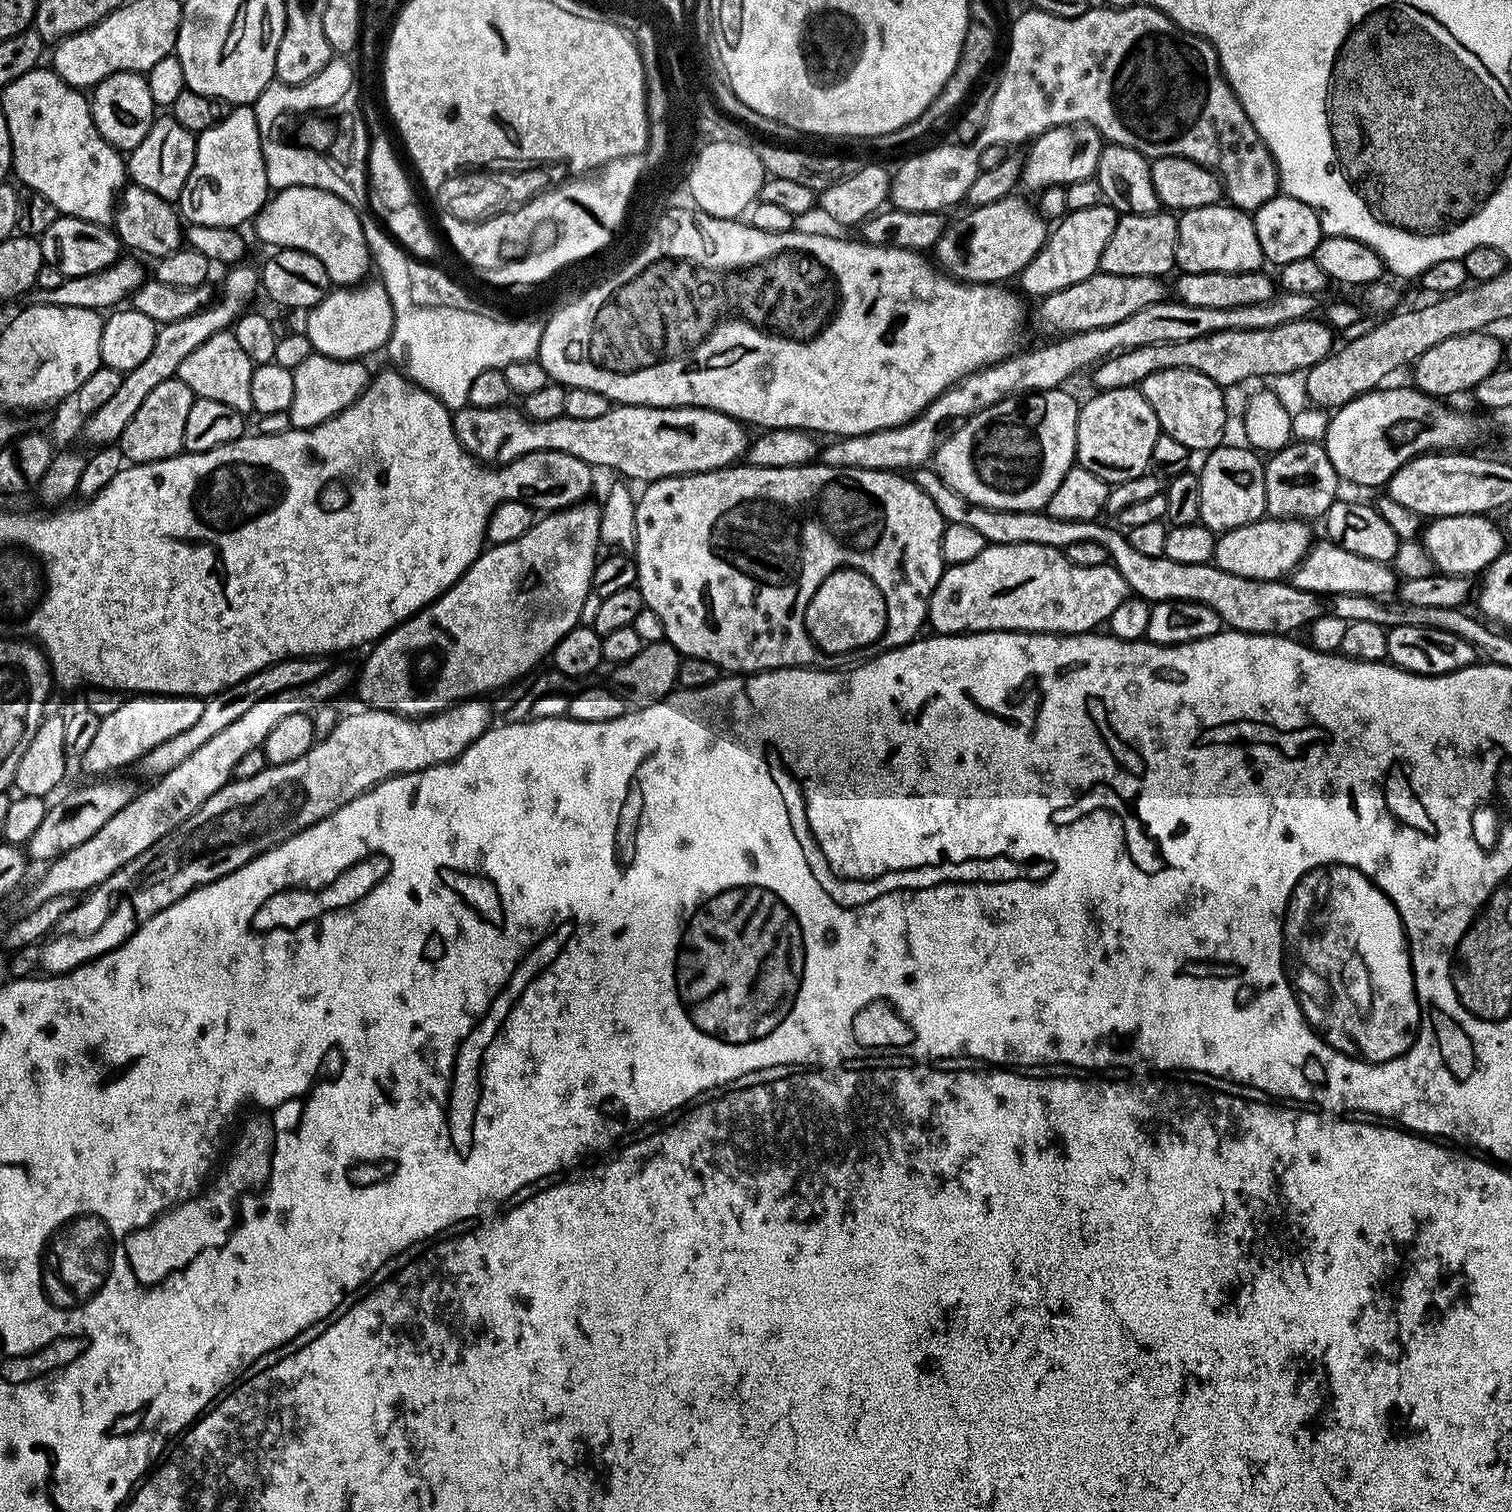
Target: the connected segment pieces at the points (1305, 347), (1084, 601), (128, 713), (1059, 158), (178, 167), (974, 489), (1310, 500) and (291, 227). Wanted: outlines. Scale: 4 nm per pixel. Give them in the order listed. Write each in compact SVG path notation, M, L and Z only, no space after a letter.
M1320 318L1295 320L1270 326L1266 330L1222 330L1206 334L1202 338L1190 338L1186 342L1151 344L1132 348L1128 352L1117 352L1095 365L1090 375L1093 389L1105 392L1139 386L1143 380L1150 378L1150 374L1158 374L1158 370L1185 368L1198 370L1198 374L1206 374L1206 378L1210 378L1221 388L1231 390L1235 384L1244 384L1259 376L1307 373L1308 369L1325 360L1334 351L1332 336L1334 329Z
M990 544L983 550L982 554L970 558L970 562L961 564L950 564L945 567L944 573L940 575L938 586L934 586L934 594L930 594L928 603L927 623L932 624L931 631L942 636L958 636L961 634L971 634L974 632L1054 632L1066 636L1075 636L1081 632L1091 632L1099 629L1114 614L1114 609L1124 600L1127 600L1130 593L1126 578L1118 574L1118 570L1113 568L1111 563L1102 566L1078 566L1070 562L1067 555L1059 548L1050 546L1038 546L1037 544Z
M136 694L125 698L122 706L114 714L101 716L98 734L92 739L86 754L78 757L81 764L92 778L104 778L115 768L124 768L127 764L135 765L154 746L162 746L170 738L190 730L198 718L202 718L204 700L199 696L161 696L159 694Z
M1088 124L1046 130L1027 145L1028 160L1026 156L1022 164L1023 187L1028 187L1033 194L1039 194L1046 188L1059 188L1093 179L1105 143L1099 130Z
M171 114L157 115L150 130L146 130L146 138L127 153L126 172L131 183L150 190L150 194L158 194L163 200L179 201L186 178L190 178L190 170L194 170L196 138L197 133L186 130Z
M1063 387L1051 388L1045 392L1030 392L1018 396L1007 396L986 410L968 417L940 441L936 447L934 467L936 473L962 498L978 502L994 510L1018 510L1039 512L1048 499L1058 490L1058 482L1066 478L1068 471L1076 464L1076 427L1080 404Z
M1296 440L1271 453L1264 466L1264 477L1266 512L1277 520L1319 521L1338 499L1336 487L1342 484L1323 443L1314 440Z
M290 186L279 189L260 209L254 217L256 236L264 244L272 244L273 249L293 248L306 250L306 254L314 254L322 266L326 266L326 274L330 274L333 285L355 286L365 279L364 276L373 267L372 252L366 242L366 234L362 234L361 213L351 208L342 198L330 194L326 190L318 190L310 186Z

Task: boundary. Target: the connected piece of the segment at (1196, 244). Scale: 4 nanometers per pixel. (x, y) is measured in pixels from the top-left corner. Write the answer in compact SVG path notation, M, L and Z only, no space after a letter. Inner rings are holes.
M1228 202L1179 213L1176 268L1180 272L1259 272L1265 263L1255 219Z

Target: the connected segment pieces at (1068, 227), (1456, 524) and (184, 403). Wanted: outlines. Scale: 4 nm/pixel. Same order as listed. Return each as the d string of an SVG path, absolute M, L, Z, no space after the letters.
M1103 202L1098 206L1090 206L1090 210L1068 212L1049 231L1048 241L1042 246L1042 250L1038 250L1038 254L1034 254L1030 263L1021 270L1018 277L1019 291L1025 297L1043 298L1093 276L1100 267L1106 242L1110 242L1110 234L1114 234L1117 219L1116 209Z
M1458 514L1438 516L1427 521L1422 532L1422 543L1430 554L1437 573L1446 576L1471 576L1483 573L1506 550L1506 537L1501 525L1487 515Z
M175 378L154 386L154 390L146 394L146 402L138 406L134 418L126 422L126 430L122 430L120 435L118 447L125 461L132 464L149 464L180 455L184 451L186 418L196 399L198 398L192 393L190 386Z

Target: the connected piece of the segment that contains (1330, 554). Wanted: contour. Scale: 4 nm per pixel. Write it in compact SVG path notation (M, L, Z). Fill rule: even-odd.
M1324 538L1322 542L1313 543L1304 555L1304 561L1295 572L1291 573L1290 582L1298 590L1321 592L1323 596L1330 594L1362 594L1388 598L1397 591L1398 577L1391 563L1383 564L1374 558L1362 558L1362 554L1354 554L1351 550L1342 550L1342 546L1333 544Z

